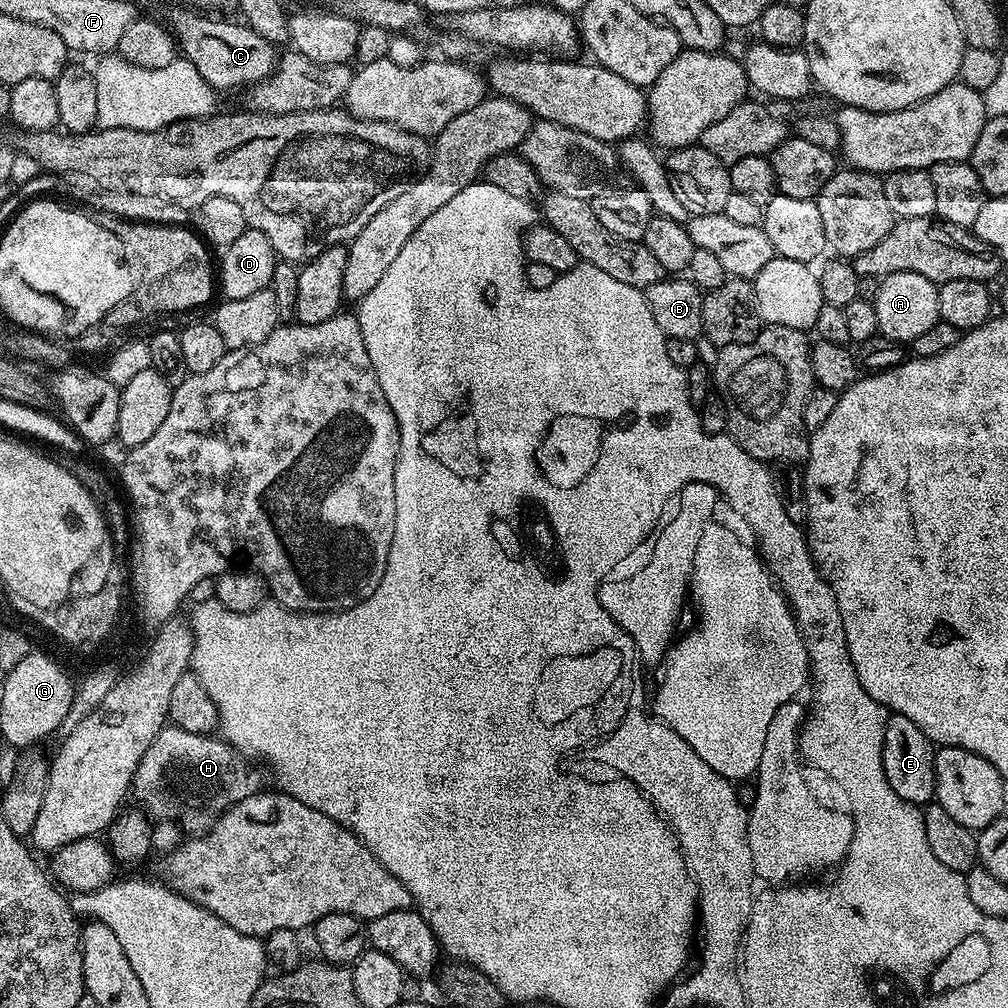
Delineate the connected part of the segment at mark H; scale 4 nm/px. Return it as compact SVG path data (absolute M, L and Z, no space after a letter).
M165 726L160 729L158 738L154 738L150 750L146 750L132 779L131 791L134 796L136 792L140 799L139 807L147 810L153 817L175 818L180 812L180 804L176 801L175 786L168 784L168 772L180 772L180 784L188 788L190 795L212 796L216 810L224 810L242 802L242 798L261 791L260 772L248 764L251 763L235 748L215 735L190 733L175 726Z

